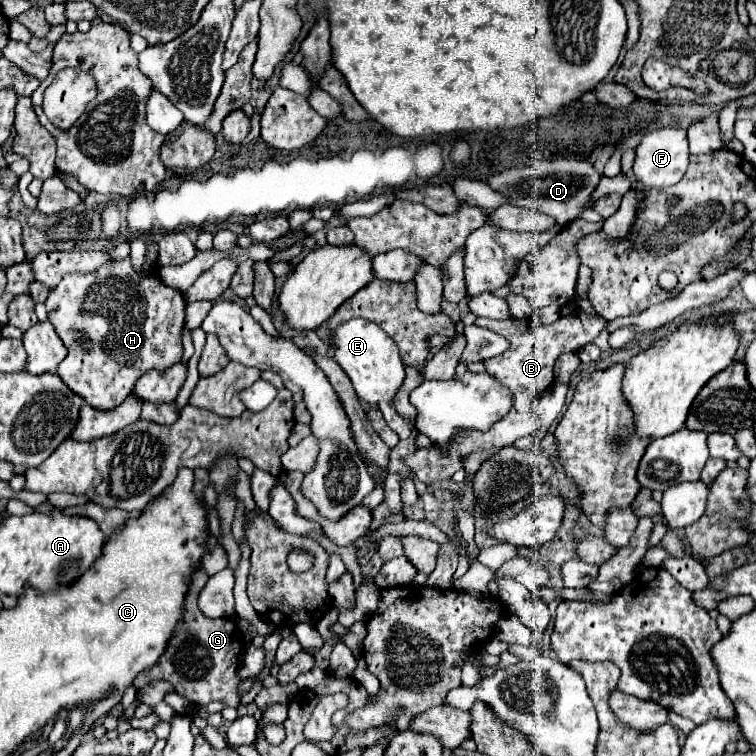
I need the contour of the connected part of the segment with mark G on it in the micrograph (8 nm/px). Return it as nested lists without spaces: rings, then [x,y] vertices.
[[[201,568],[193,574],[187,602],[185,602],[185,620],[177,626],[167,652],[161,656],[161,660],[145,674],[139,674],[135,678],[135,688],[143,688],[153,680],[169,680],[175,686],[175,692],[187,698],[193,704],[209,704],[215,700],[225,702],[231,708],[237,708],[241,702],[239,696],[239,662],[243,654],[243,634],[237,630],[233,620],[225,618],[207,618],[199,606],[197,598],[203,590],[203,584],[209,580],[207,572]]]

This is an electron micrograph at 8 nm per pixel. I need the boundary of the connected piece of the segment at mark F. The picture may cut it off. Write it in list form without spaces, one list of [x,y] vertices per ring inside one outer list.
[[[659,128],[653,132],[647,132],[637,146],[635,152],[635,164],[633,172],[639,184],[645,188],[667,188],[677,184],[689,164],[689,148],[687,148],[687,132],[681,128]]]

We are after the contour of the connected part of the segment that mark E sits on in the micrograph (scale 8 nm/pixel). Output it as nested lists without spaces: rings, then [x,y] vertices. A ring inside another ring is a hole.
[[[353,318],[345,324],[341,324],[333,332],[333,346],[337,348],[335,360],[345,370],[345,374],[351,378],[355,394],[361,400],[365,400],[367,404],[377,406],[383,412],[387,426],[393,432],[397,432],[399,438],[409,438],[411,430],[413,430],[413,422],[403,418],[393,406],[393,398],[397,396],[397,392],[405,380],[405,362],[399,356],[397,344],[393,344],[393,340],[377,324],[373,324],[365,318]]]

